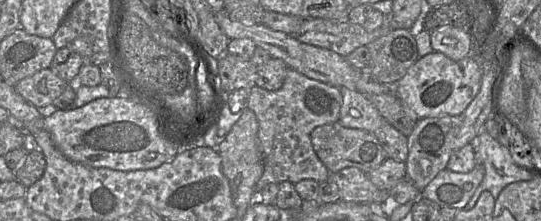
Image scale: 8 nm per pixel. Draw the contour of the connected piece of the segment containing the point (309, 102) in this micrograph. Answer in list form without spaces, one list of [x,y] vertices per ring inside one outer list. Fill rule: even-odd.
[[[289,68],[280,89],[270,91],[254,86],[249,90],[247,108],[255,113],[258,120],[258,139],[264,165],[255,191],[260,193],[270,183],[296,184],[305,179],[312,179],[318,183],[326,181],[330,171],[317,156],[311,143],[311,133],[318,126],[339,121],[342,107],[340,88],[311,79]]]

